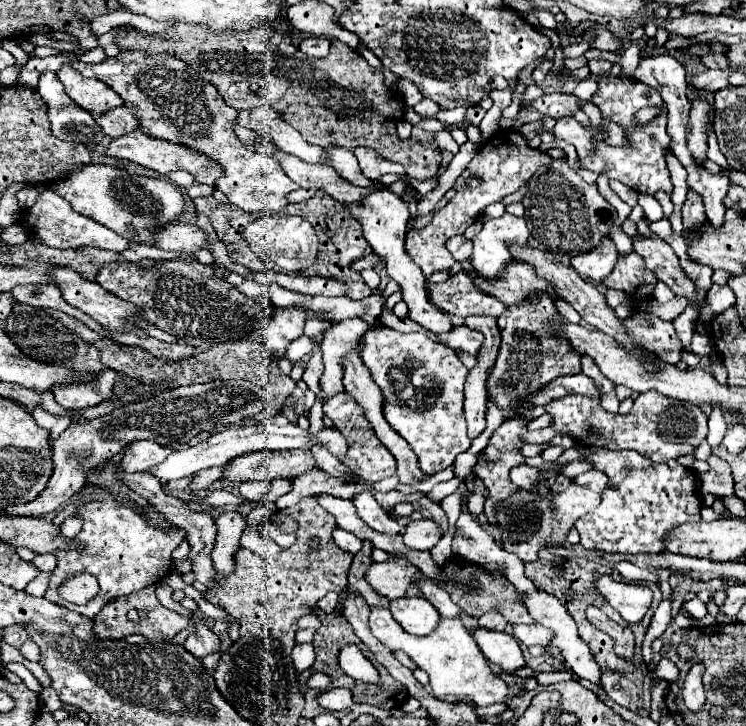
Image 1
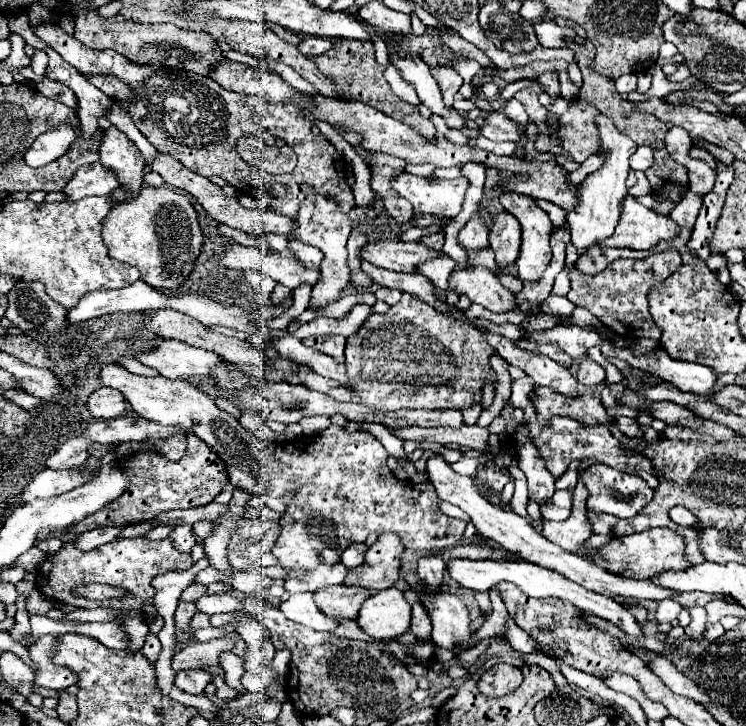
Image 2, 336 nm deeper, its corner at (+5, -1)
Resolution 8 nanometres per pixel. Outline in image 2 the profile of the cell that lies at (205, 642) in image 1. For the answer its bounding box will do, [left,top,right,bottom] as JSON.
[175,669,211,695]

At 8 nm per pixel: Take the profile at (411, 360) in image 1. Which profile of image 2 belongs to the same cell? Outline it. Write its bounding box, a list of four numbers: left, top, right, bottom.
[427,457,675,601]

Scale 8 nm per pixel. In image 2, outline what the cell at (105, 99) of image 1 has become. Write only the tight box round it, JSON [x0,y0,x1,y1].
[99,127,145,201]

